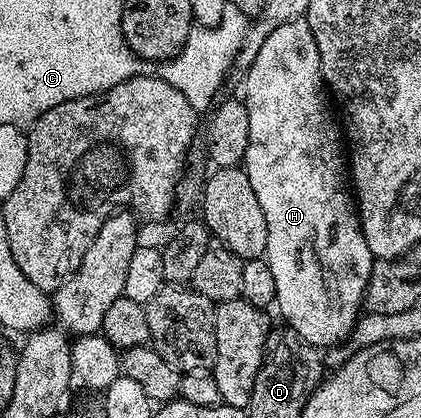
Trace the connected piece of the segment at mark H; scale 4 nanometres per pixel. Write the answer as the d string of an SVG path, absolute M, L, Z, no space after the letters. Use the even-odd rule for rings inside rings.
M305 17L285 21L285 25L273 29L273 33L269 33L265 45L261 45L260 51L257 52L257 58L253 60L253 65L247 70L242 83L241 98L249 113L249 141L245 145L245 157L241 166L244 173L249 177L249 185L253 185L253 193L257 193L257 201L261 201L261 213L265 213L265 225L269 229L265 258L269 269L273 269L274 306L279 307L280 313L283 314L282 322L294 329L306 343L312 343L320 349L336 346L350 335L359 319L361 308L364 306L363 294L367 292L367 282L371 276L373 256L363 236L357 204L349 190L349 171L345 166L345 139L341 134L340 124L339 127L335 124L335 119L331 116L326 101L319 99L322 95L325 95L325 84L321 73L321 53L317 53L317 41L313 41L313 29L309 29L309 21ZM267 95L312 95L315 99L303 99L300 103L293 104L292 107L286 107L283 103L271 103L267 107Z

